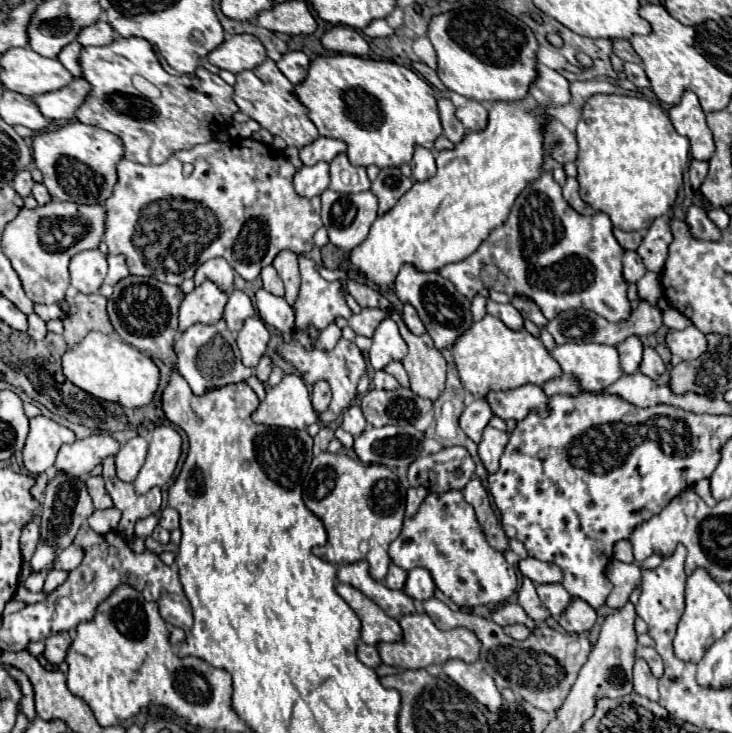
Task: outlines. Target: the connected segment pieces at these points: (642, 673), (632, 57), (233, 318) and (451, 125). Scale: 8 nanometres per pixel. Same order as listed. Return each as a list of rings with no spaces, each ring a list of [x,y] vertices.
[[[636,660],[634,664],[634,692],[650,700],[658,700],[658,680],[652,676],[644,660]]]
[[[612,40],[612,50],[614,50],[614,54],[616,54],[618,58],[628,60],[628,62],[636,62],[636,64],[640,64],[638,54],[634,52],[634,48],[630,46],[630,42],[628,42],[628,40]]]
[[[232,290],[230,300],[226,304],[226,310],[224,310],[224,320],[228,324],[228,330],[238,332],[240,326],[244,326],[244,320],[252,318],[254,314],[256,312],[254,312],[250,298],[242,290]]]
[[[438,98],[438,110],[440,110],[440,120],[442,120],[442,130],[444,130],[444,136],[448,140],[452,140],[454,144],[460,142],[466,134],[466,128],[462,126],[462,122],[456,118],[454,114],[454,104],[448,100],[448,98]]]

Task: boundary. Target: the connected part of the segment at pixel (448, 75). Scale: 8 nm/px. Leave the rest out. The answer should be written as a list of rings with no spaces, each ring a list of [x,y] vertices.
[[[468,2],[456,10],[434,16],[428,26],[428,38],[438,54],[438,76],[446,88],[456,94],[478,100],[514,102],[526,98],[530,84],[536,80],[538,40],[534,32],[520,18],[500,10],[494,2]]]

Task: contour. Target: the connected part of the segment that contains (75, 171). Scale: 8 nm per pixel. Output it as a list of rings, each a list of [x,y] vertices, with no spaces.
[[[74,119],[58,130],[34,136],[32,156],[36,168],[44,176],[44,184],[52,198],[76,204],[102,204],[116,184],[116,162],[122,158],[124,146],[118,136],[96,126],[86,126]]]

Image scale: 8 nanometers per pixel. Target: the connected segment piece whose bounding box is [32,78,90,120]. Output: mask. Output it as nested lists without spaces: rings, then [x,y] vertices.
[[[78,78],[60,90],[34,96],[32,100],[36,102],[36,106],[44,114],[44,118],[48,118],[48,120],[72,120],[76,108],[84,102],[88,92],[90,92],[88,82],[84,78]]]

